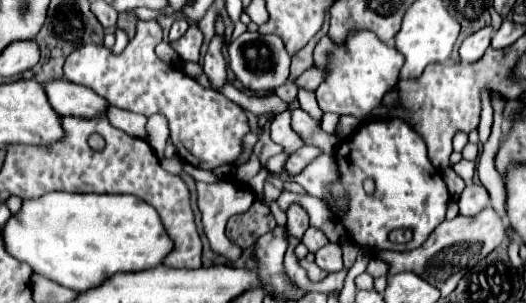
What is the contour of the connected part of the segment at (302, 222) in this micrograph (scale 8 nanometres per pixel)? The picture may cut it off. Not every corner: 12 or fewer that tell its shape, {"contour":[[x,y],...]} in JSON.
{"contour":[[299,205],[287,211],[287,231],[301,241],[309,227],[307,211]]}

